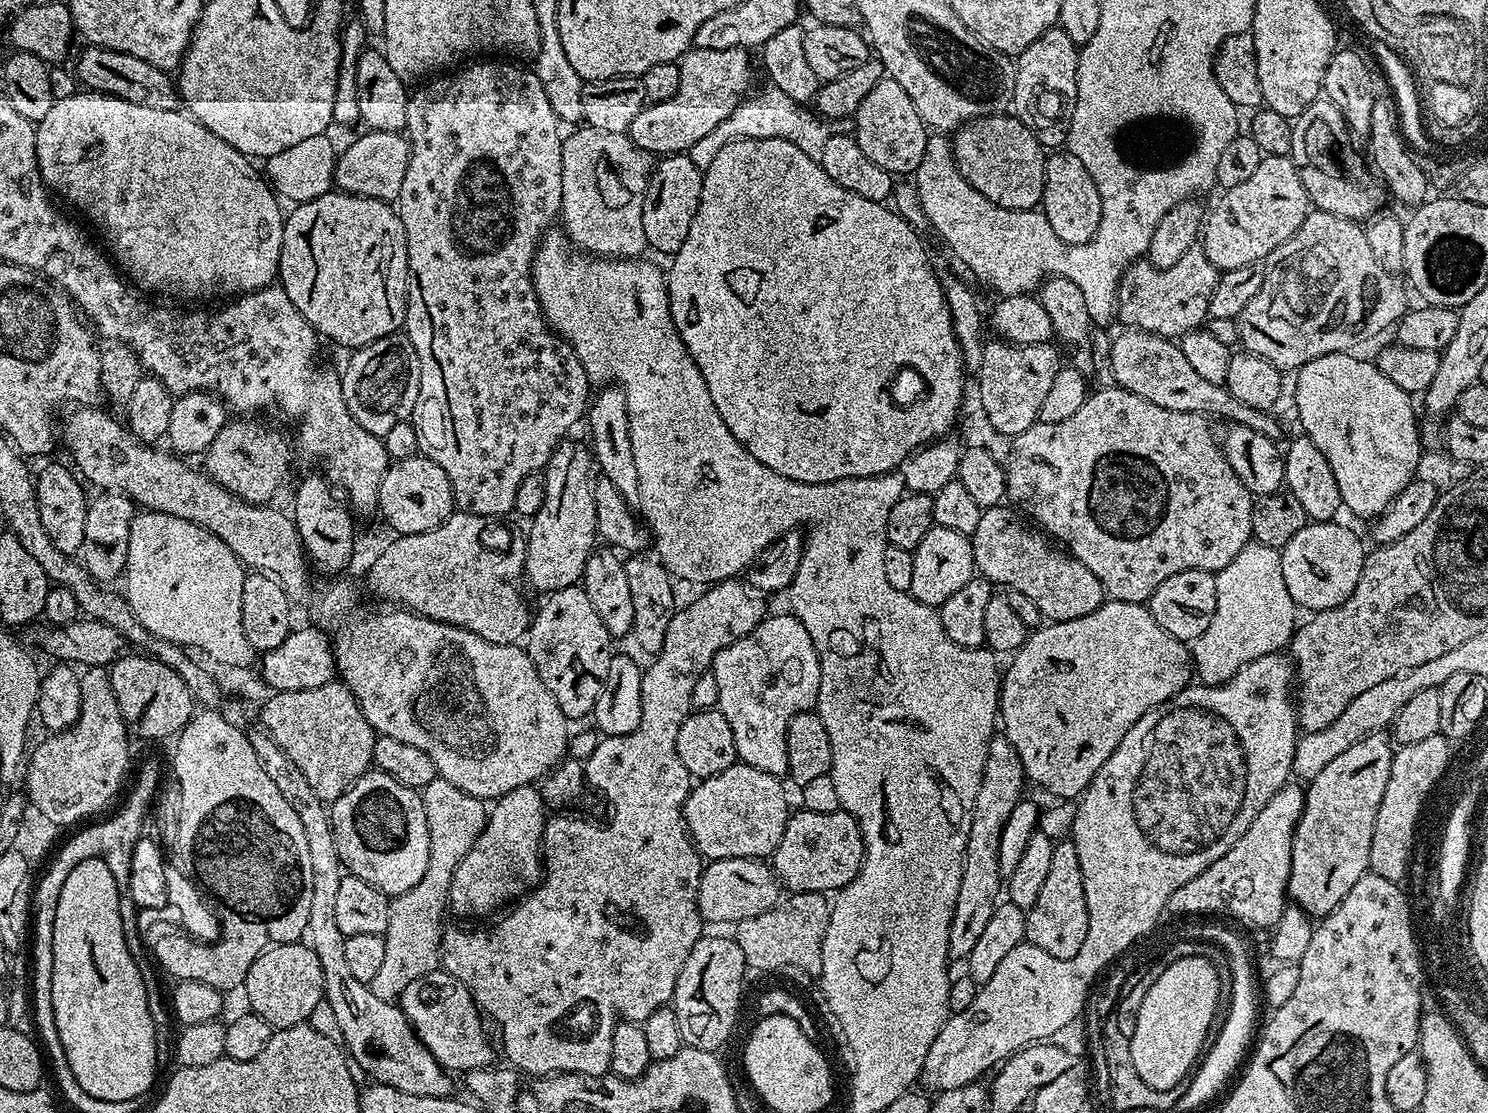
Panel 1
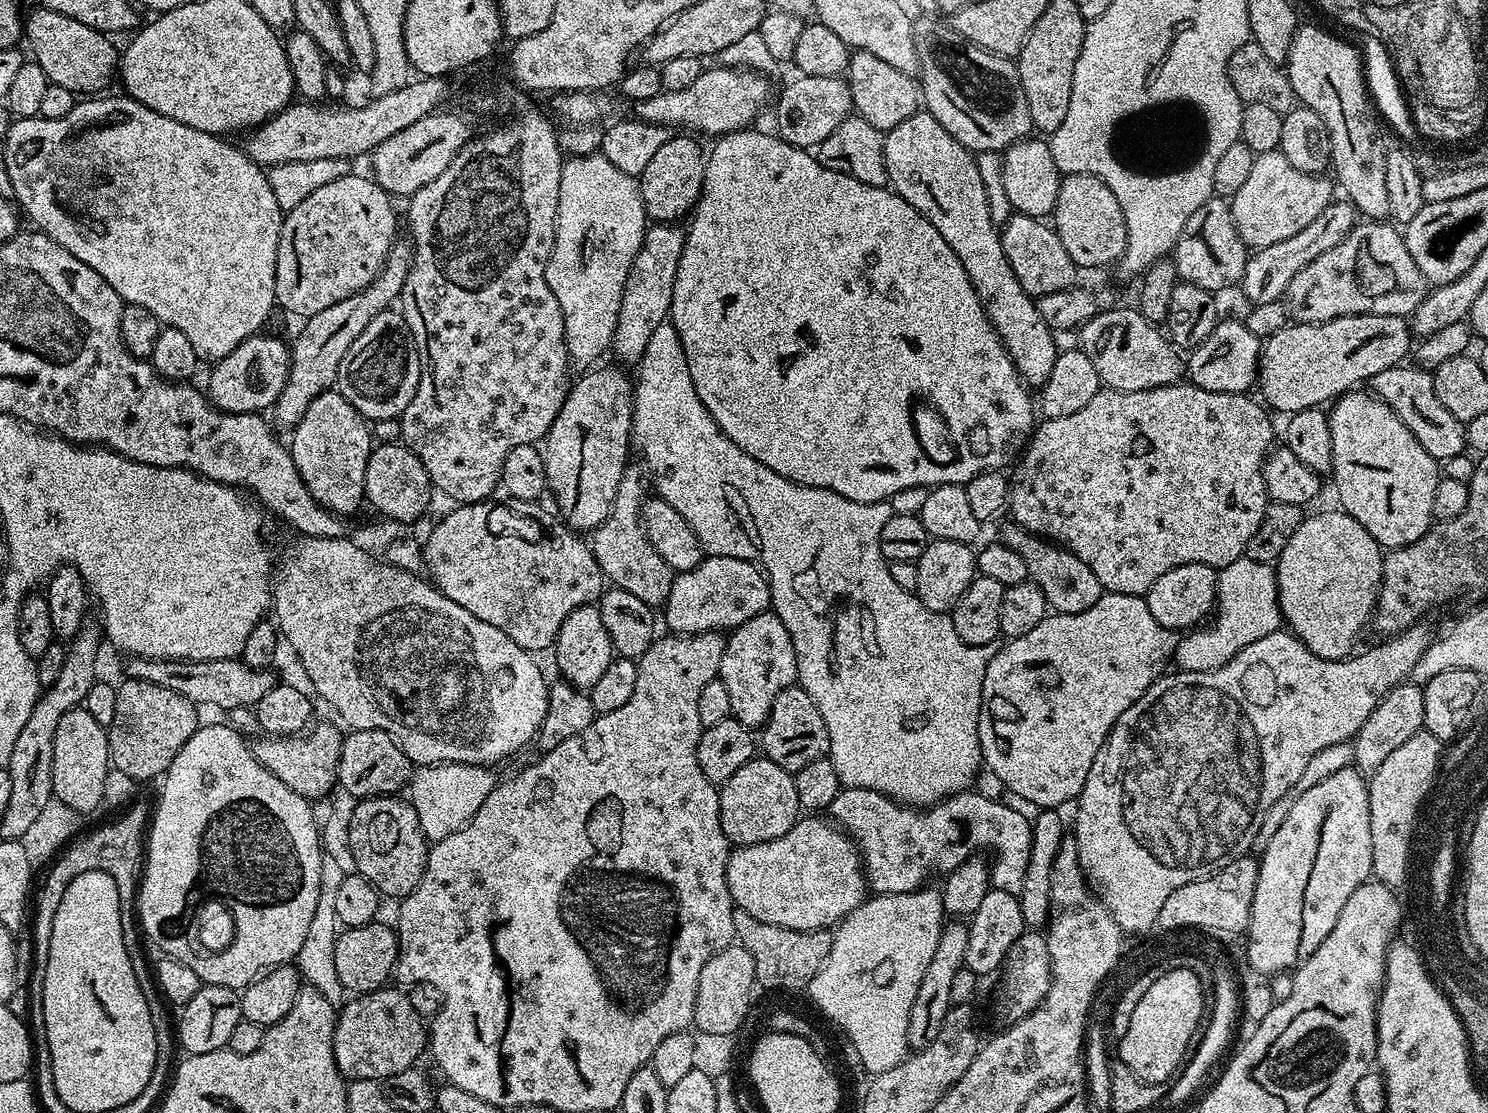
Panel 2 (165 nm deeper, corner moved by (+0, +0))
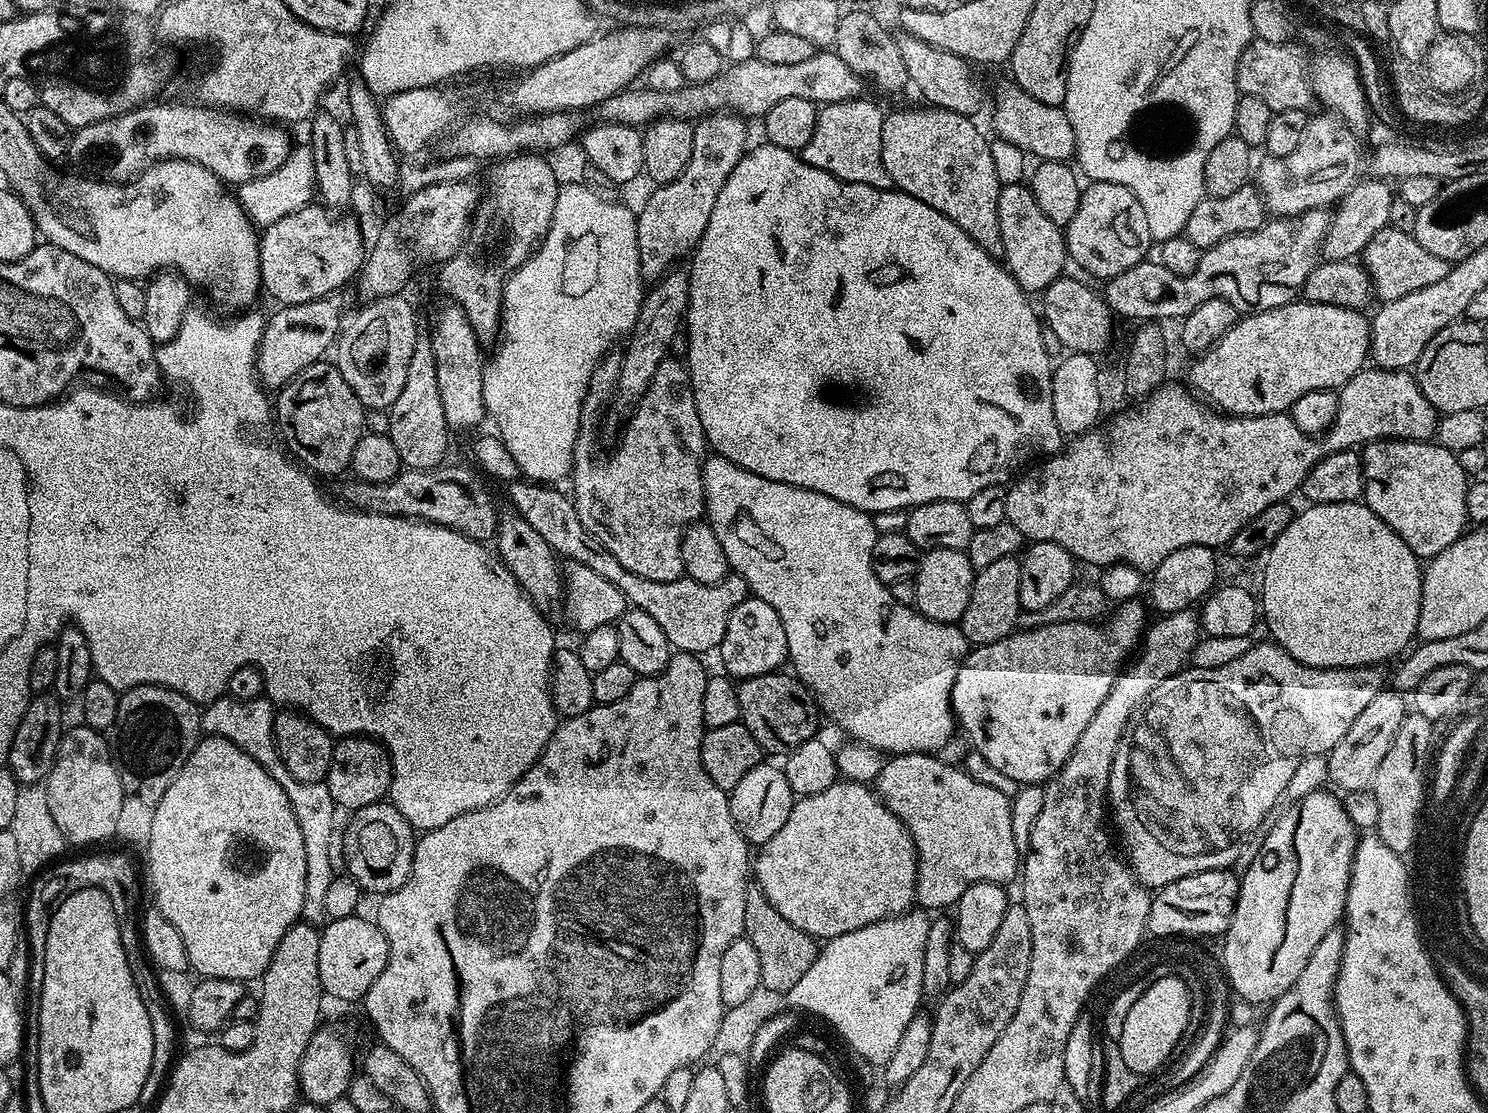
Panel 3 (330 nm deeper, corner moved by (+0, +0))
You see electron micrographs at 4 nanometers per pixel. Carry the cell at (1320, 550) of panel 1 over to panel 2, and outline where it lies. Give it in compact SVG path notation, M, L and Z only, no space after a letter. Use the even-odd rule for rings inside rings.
M1343 510L1335 511L1320 512L1317 516L1305 515L1274 565L1283 623L1311 652L1318 654L1318 658L1327 660L1345 659L1357 647L1356 639L1363 634L1364 627L1369 627L1376 611L1385 558L1379 542L1370 538L1366 526Z

